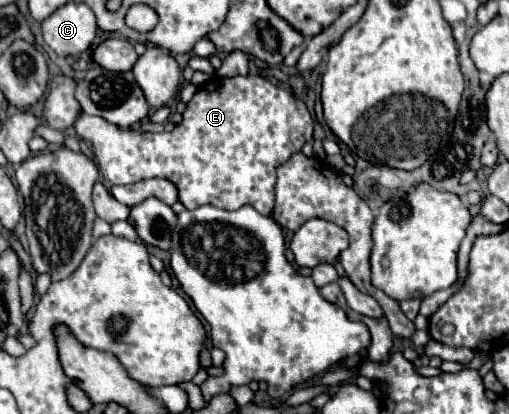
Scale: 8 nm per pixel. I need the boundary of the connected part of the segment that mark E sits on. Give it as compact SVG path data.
M215 75L197 89L193 99L187 103L183 121L169 133L141 133L135 129L121 129L101 117L85 113L81 113L75 121L75 133L93 145L99 171L113 185L163 177L177 185L179 201L187 209L197 209L201 205L213 205L219 209L253 205L259 213L271 215L275 205L275 171L293 153L301 151L306 142L313 140L313 119L305 103L299 101L289 89L277 87L261 75L231 79Z

